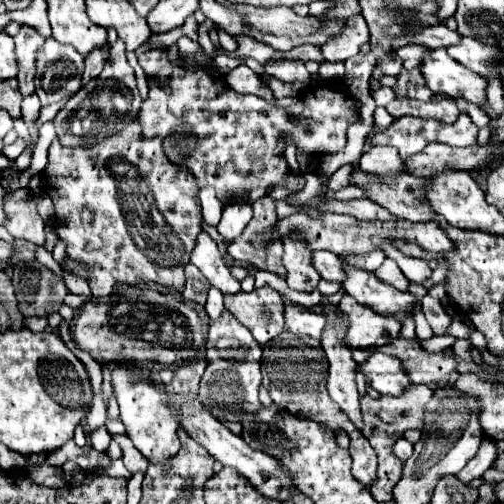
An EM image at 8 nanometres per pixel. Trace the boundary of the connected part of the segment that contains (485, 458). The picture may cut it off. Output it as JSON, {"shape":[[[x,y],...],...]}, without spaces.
{"shape":[[[483,437],[477,455],[457,473],[457,479],[461,479],[463,483],[469,483],[469,481],[481,477],[481,475],[493,465],[493,461],[497,459],[497,455],[499,455],[497,439],[493,439],[493,437]]]}

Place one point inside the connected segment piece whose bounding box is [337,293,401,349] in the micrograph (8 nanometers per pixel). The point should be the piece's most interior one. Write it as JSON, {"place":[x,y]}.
{"place":[365,328]}

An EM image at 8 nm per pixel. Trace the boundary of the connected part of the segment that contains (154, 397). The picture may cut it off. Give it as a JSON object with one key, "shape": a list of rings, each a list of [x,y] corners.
{"shape":[[[115,367],[111,373],[113,379],[113,389],[115,389],[115,399],[121,409],[121,421],[127,427],[127,435],[133,441],[133,445],[149,459],[149,463],[163,463],[167,467],[169,455],[175,455],[181,447],[177,431],[181,429],[181,419],[179,415],[169,409],[169,395],[165,391],[145,379],[145,381],[131,381],[131,373],[127,367]]]}

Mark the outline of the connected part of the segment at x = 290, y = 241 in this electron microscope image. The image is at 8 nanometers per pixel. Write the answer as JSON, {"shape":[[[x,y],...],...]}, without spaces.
{"shape":[[[291,231],[283,237],[285,255],[283,265],[287,269],[287,285],[297,291],[311,291],[317,287],[321,275],[313,267],[313,251],[307,245],[307,239],[301,235],[301,231]]]}

